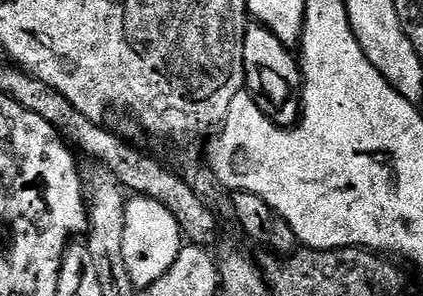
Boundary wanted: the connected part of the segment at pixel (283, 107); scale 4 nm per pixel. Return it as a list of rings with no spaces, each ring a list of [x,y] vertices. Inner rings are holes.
[[[251,24],[244,39],[244,71],[246,72],[245,92],[278,125],[293,127],[300,116],[300,90],[304,82],[299,62],[291,50],[276,35],[272,35],[262,25]]]

